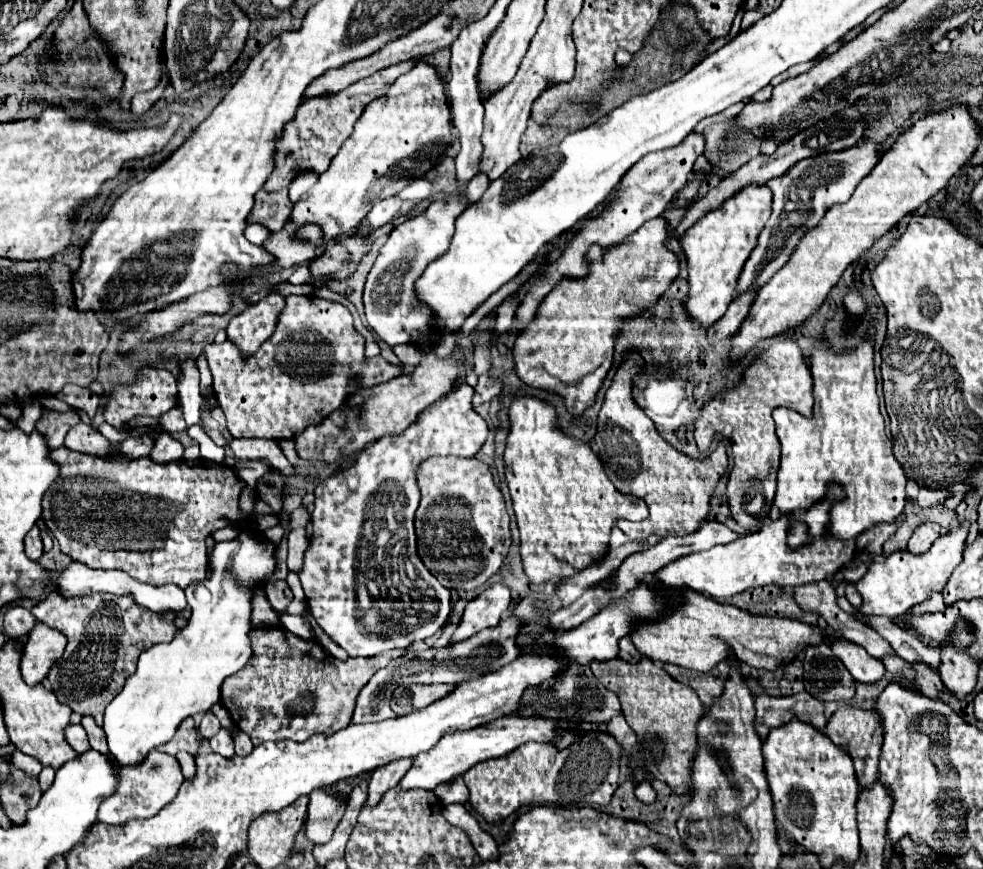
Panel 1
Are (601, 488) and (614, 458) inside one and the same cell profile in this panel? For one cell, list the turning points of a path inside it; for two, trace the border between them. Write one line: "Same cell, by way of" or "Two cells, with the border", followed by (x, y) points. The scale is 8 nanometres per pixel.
Two cells, with the border (591, 444), (597, 456), (601, 459), (609, 480), (613, 482), (619, 492), (642, 498), (642, 501), (645, 501), (649, 509), (648, 517)

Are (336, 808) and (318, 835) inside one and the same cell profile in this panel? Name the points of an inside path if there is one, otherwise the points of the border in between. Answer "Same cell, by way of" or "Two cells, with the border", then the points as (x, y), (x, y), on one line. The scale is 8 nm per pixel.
Same cell, by way of (329, 820)

